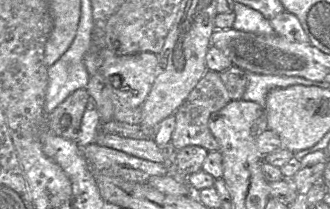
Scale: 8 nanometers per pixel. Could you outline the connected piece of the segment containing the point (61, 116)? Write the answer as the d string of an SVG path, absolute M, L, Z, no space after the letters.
M86 89L75 90L47 115L47 128L59 137L75 141L89 97Z

